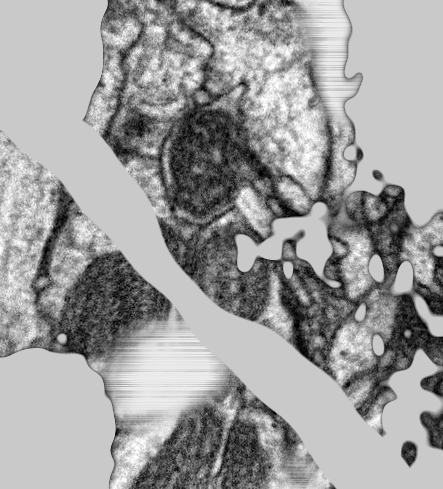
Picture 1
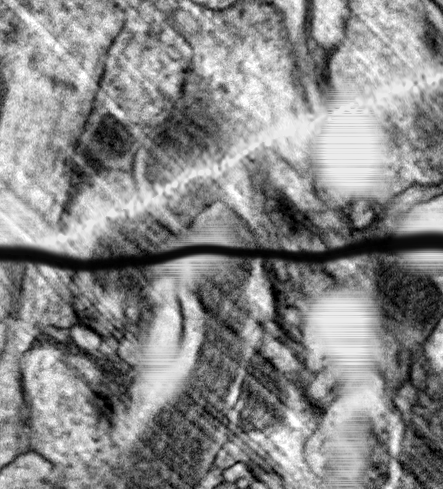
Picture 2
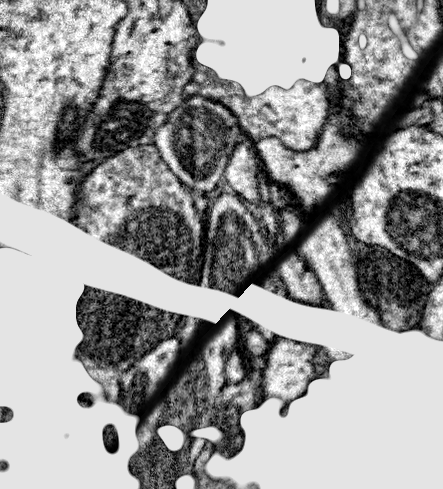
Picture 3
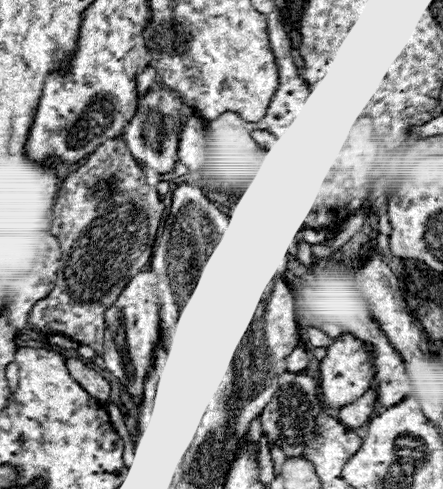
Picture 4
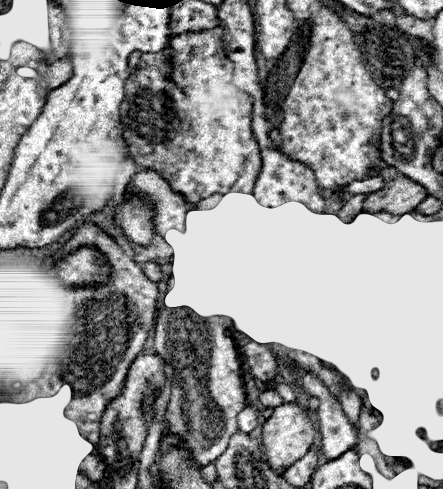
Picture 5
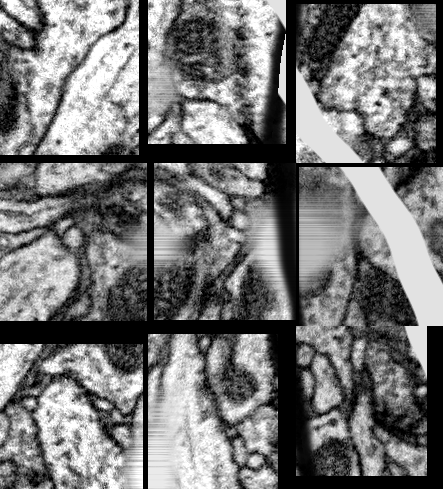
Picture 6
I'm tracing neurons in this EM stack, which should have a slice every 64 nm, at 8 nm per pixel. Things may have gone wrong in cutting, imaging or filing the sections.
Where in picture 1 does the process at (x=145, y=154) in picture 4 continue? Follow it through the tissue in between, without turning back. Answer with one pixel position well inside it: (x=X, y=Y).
(x=202, y=175)

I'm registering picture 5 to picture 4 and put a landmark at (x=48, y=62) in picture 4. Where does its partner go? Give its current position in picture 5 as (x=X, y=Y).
(x=18, y=139)

